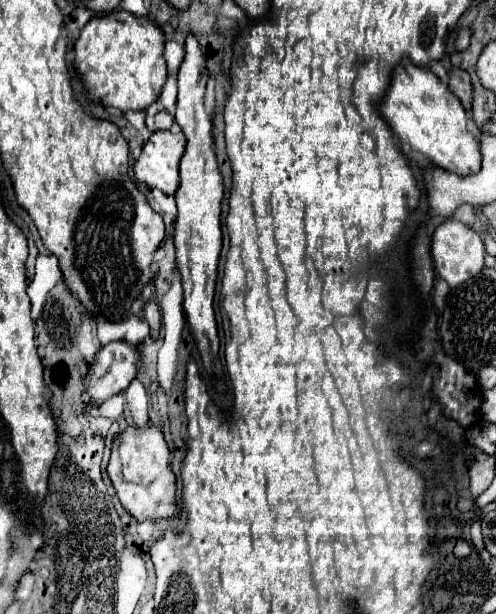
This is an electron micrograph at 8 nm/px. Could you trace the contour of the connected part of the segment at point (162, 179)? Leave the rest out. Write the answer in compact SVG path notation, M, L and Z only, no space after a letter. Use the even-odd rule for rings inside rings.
M157 131L143 145L143 153L135 163L135 179L173 195L179 185L179 159L185 151L185 135Z

